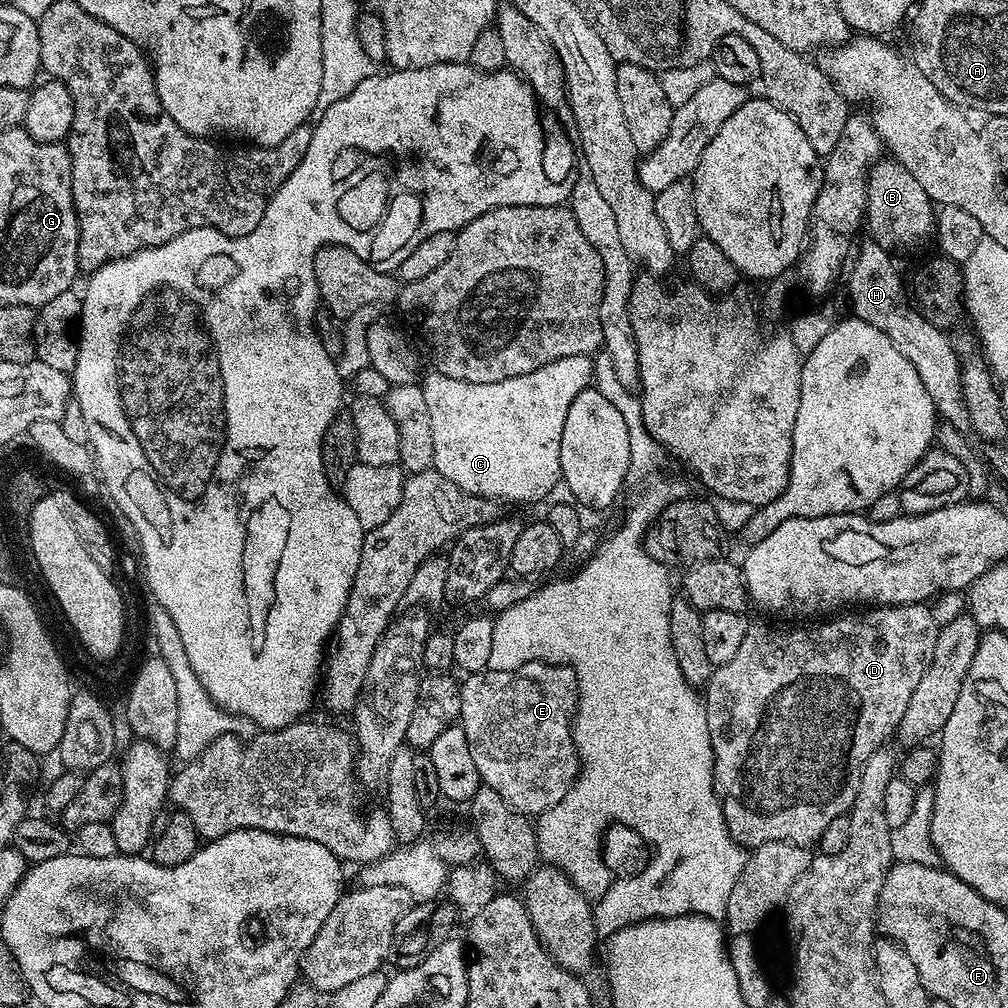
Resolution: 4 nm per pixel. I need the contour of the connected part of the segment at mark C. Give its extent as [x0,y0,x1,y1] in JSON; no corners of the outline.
[422,356,593,504]

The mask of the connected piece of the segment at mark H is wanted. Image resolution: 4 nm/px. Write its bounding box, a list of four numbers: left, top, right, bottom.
[846,238,970,433]

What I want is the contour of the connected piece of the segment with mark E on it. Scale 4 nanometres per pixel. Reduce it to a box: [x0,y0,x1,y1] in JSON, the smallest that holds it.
[458,660,582,818]

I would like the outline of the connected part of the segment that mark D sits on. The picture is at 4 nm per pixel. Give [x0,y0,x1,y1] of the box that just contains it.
[703,603,940,850]

